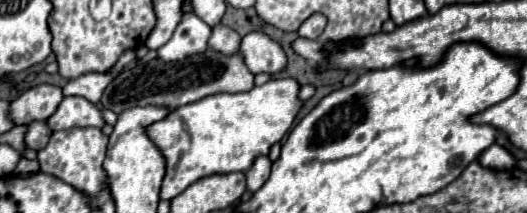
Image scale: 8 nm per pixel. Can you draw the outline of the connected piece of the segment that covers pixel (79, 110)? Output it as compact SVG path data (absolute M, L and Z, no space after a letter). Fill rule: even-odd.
M69 96L69 98L63 98L57 112L47 120L47 124L51 130L65 130L73 126L103 128L105 118L103 118L103 112L89 100L79 96Z

